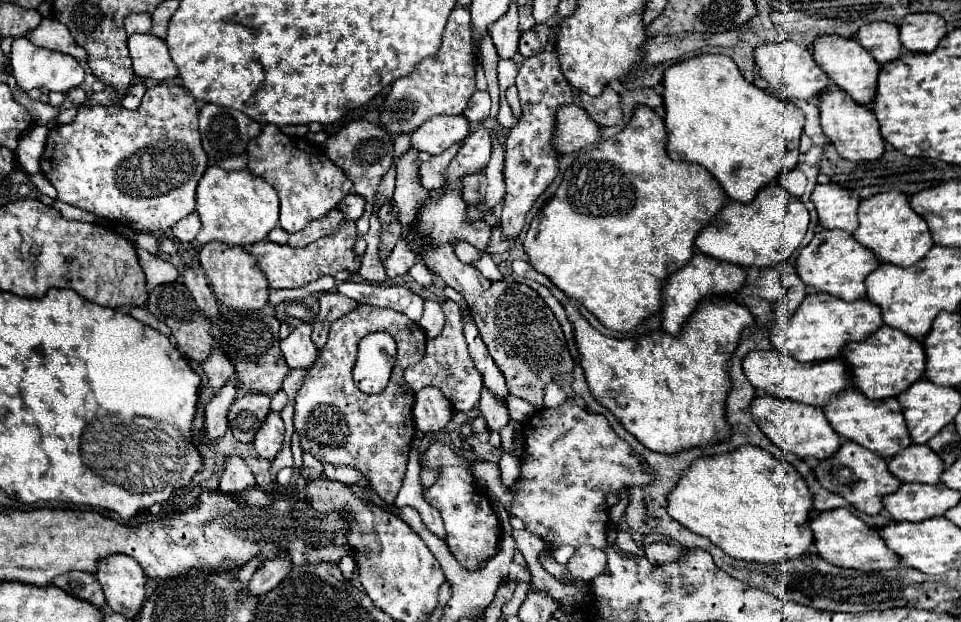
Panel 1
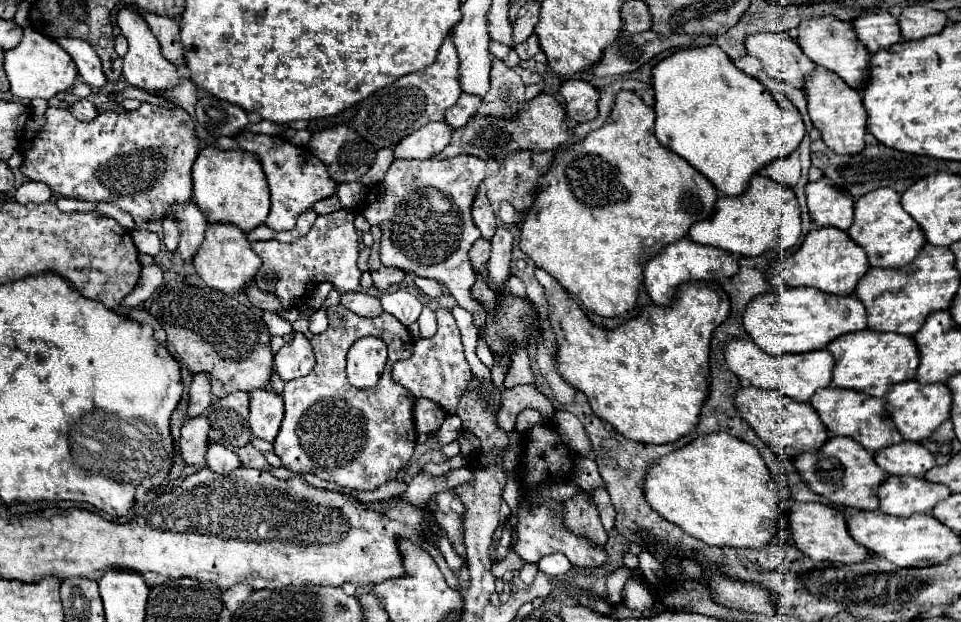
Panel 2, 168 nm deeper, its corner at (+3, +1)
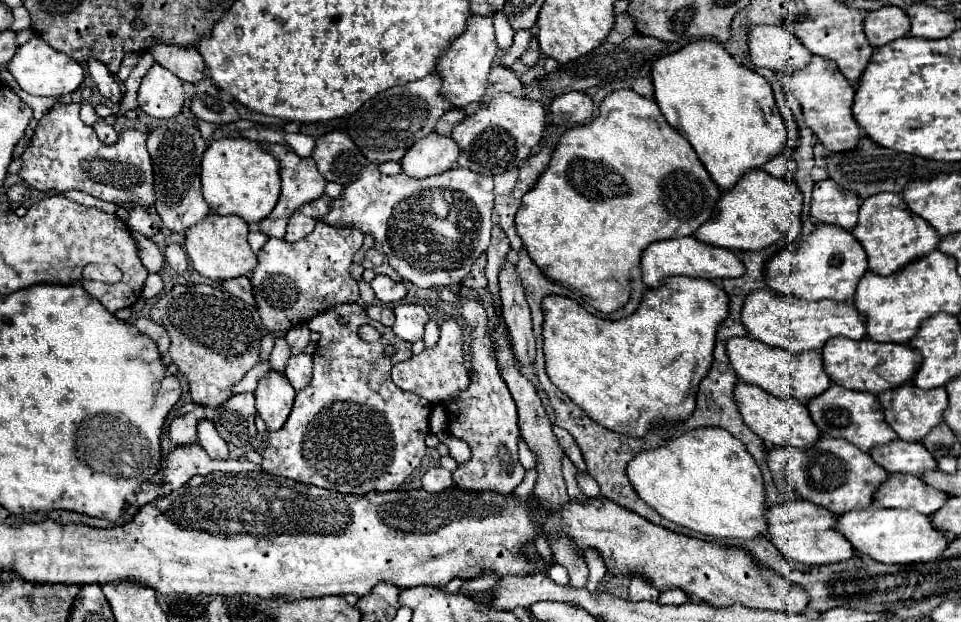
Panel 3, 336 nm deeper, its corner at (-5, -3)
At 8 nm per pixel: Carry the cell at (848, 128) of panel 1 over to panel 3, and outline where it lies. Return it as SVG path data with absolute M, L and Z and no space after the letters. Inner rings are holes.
M812 56L812 60L804 68L790 70L784 74L784 88L800 104L808 128L812 128L812 132L828 150L842 152L854 148L860 142L860 126L852 116L854 86L840 74L832 60Z

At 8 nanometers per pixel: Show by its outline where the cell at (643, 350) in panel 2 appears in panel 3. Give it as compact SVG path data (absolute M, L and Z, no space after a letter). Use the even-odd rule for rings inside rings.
M674 276L666 278L658 288L646 290L632 316L614 322L596 318L576 300L566 296L546 296L542 308L546 374L552 384L600 426L642 438L652 422L666 422L666 418L684 420L694 412L696 384L700 384L710 370L716 330L724 316L729 314L729 298L711 280Z

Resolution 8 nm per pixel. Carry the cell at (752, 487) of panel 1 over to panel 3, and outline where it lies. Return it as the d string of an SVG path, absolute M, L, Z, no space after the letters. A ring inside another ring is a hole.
M718 426L694 428L680 436L668 438L662 446L654 450L638 452L634 460L628 462L626 476L632 488L636 490L636 494L662 518L686 526L704 536L750 540L760 534L766 534L768 530L764 518L766 504L764 504L764 484L760 468L756 466L756 462L752 462L752 456L746 452L744 444Z

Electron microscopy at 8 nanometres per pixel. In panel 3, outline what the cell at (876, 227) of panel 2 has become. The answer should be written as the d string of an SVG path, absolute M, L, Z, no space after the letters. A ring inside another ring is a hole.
M880 192L862 202L860 220L852 234L866 250L870 270L880 276L890 276L892 272L904 268L908 262L918 260L928 252L934 252L940 242L938 232L924 218L914 214L900 198L900 194L892 192Z

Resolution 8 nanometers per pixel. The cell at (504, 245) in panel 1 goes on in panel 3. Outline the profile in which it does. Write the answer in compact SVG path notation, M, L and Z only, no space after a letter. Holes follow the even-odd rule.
M482 254L478 260L474 260L472 272L470 272L468 278L464 278L462 286L466 286L466 288L484 288L488 284L486 274L484 274L484 266L486 266L486 254Z

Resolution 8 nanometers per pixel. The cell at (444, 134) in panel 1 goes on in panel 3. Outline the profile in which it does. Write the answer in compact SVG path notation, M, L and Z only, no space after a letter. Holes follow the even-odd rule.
M436 132L424 136L420 144L414 144L406 154L402 164L402 172L412 178L428 178L440 172L446 172L456 166L456 158L460 148L452 138L438 136Z

